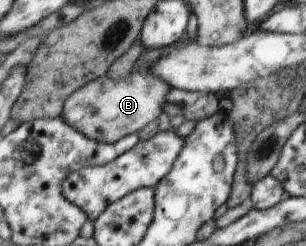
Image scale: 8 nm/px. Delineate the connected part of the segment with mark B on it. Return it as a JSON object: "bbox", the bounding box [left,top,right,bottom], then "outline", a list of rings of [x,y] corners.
{"bbox":[59,50,169,144],"outline":[[[143,50],[126,79],[116,82],[107,80],[103,76],[84,84],[65,100],[63,112],[59,118],[71,128],[98,143],[111,144],[128,134],[137,134],[139,130],[145,130],[150,120],[165,116],[165,106],[169,106],[167,102],[168,84],[160,76],[150,72],[152,66],[165,53],[167,50]]]}

